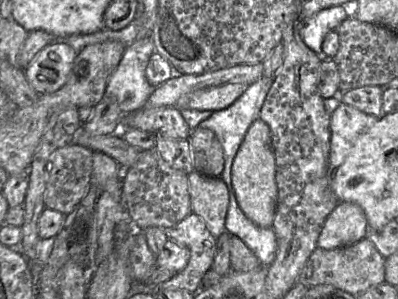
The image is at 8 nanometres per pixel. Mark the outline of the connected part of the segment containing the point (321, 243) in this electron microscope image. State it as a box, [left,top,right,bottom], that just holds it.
[317,202,368,250]

